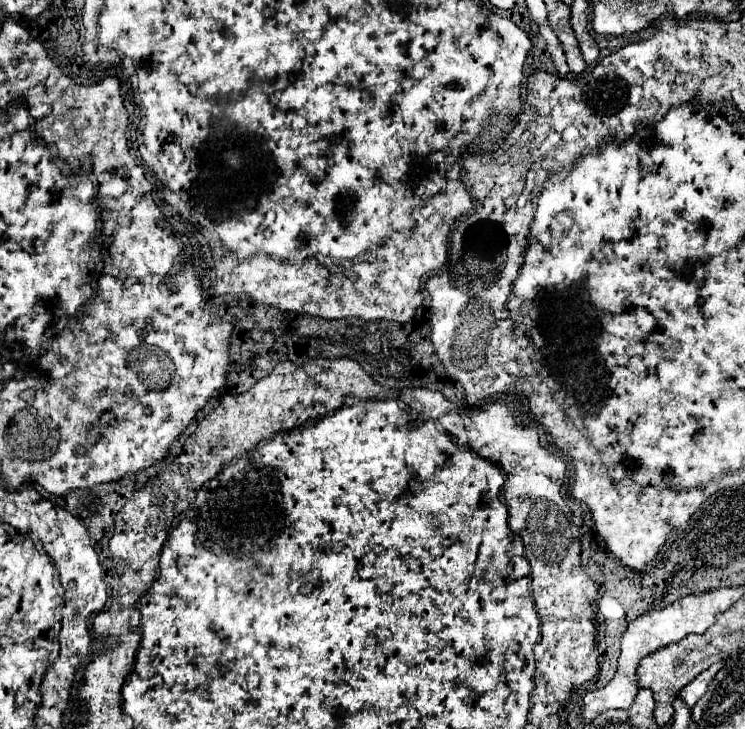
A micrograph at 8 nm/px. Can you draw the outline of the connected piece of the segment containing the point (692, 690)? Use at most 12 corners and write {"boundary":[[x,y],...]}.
{"boundary":[[728,660],[712,664],[696,676],[680,698],[690,710],[706,694],[708,684]]}

